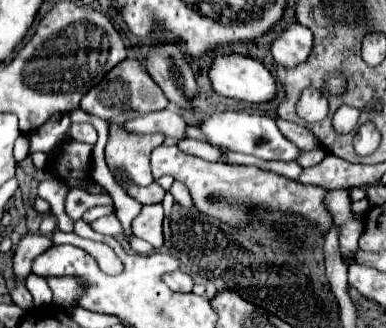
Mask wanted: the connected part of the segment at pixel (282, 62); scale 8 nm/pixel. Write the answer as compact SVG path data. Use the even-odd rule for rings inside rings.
M289 24L271 46L271 54L281 68L303 64L313 50L313 34L301 24Z

